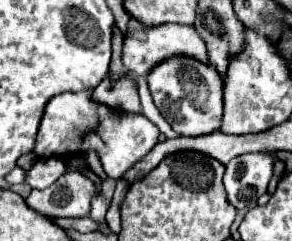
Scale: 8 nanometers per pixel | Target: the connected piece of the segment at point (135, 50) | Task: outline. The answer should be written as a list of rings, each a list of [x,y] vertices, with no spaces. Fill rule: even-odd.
[[[131,16],[129,24],[127,24],[127,34],[123,36],[123,52],[121,52],[121,62],[123,62],[125,70],[129,70],[137,76],[145,76],[157,62],[171,58],[175,54],[185,54],[185,56],[193,56],[201,62],[209,62],[205,42],[199,38],[199,34],[195,32],[193,26],[159,24],[159,28],[143,28],[143,24],[139,24],[139,20],[133,20],[133,16]]]

